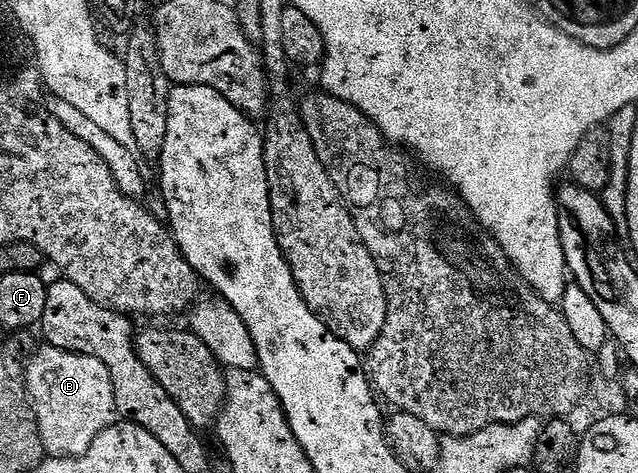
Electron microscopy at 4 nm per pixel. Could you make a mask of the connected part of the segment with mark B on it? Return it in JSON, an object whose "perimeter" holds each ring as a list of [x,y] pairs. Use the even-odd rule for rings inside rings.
{"perimeter":[[[40,348],[33,356],[30,366],[30,384],[35,401],[38,402],[40,421],[42,421],[43,437],[50,449],[55,450],[55,457],[84,457],[93,447],[99,435],[110,425],[116,424],[115,388],[109,375],[109,367],[101,363],[101,359],[93,359],[89,355],[70,353],[68,349],[45,351]]]}

